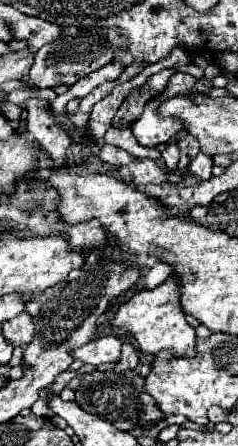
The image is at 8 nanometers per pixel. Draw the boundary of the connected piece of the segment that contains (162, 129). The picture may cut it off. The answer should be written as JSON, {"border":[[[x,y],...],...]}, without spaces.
{"border":[[[155,101],[147,103],[143,115],[131,125],[133,135],[145,147],[155,147],[159,143],[167,143],[177,131],[183,129],[181,121],[177,121],[177,119],[161,119],[155,113],[155,109],[157,109]]]}

